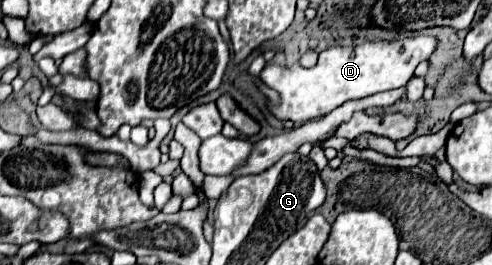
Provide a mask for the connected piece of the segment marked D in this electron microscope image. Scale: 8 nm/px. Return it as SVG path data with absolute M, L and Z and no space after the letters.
M425 34L401 40L367 40L359 46L333 46L319 54L319 62L313 68L303 68L301 64L293 64L289 68L267 64L259 78L281 94L281 104L271 106L279 120L287 118L293 122L307 122L329 114L347 100L405 86L407 80L413 78L417 64L427 60L437 46L437 36Z

